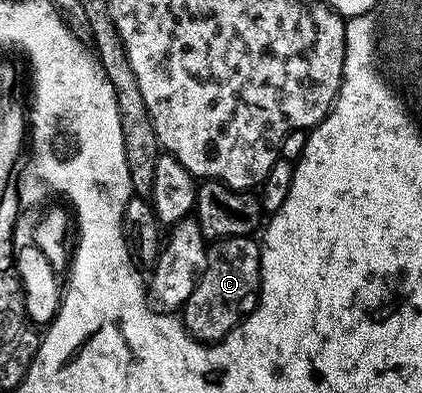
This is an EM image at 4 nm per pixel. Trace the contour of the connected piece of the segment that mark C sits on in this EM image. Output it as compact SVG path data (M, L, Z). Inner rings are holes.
M252 235L223 237L207 248L207 262L180 313L185 331L202 342L219 342L257 309L261 294L261 245Z

